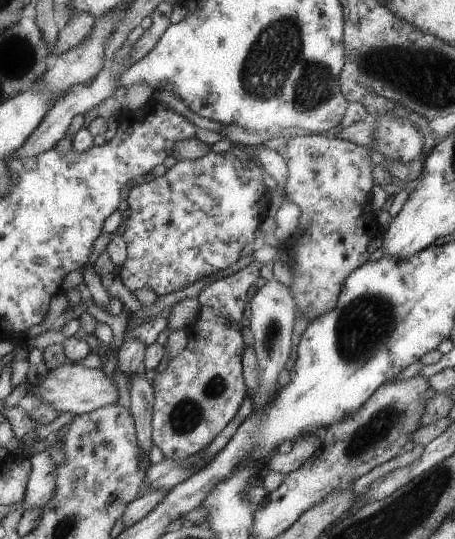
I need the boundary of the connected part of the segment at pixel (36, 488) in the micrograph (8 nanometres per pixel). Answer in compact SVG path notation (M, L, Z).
M48 448L30 457L33 470L25 493L25 509L46 507L57 492L57 464Z

